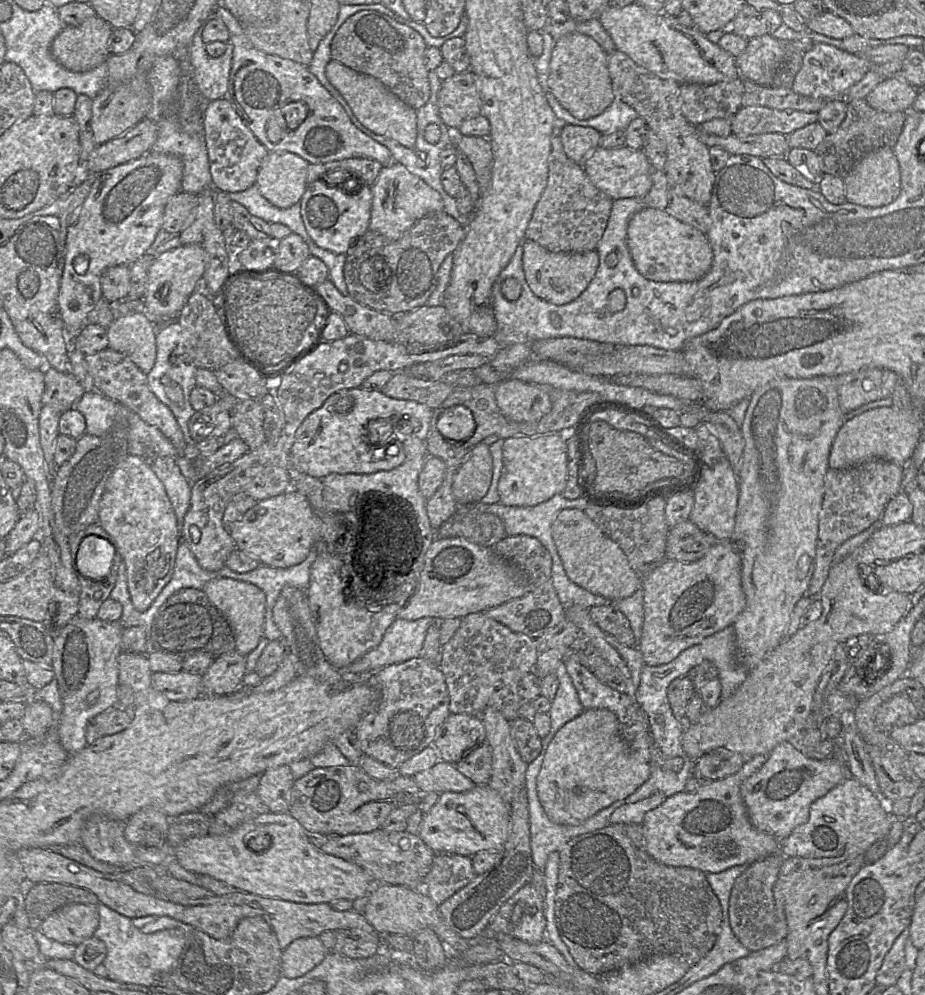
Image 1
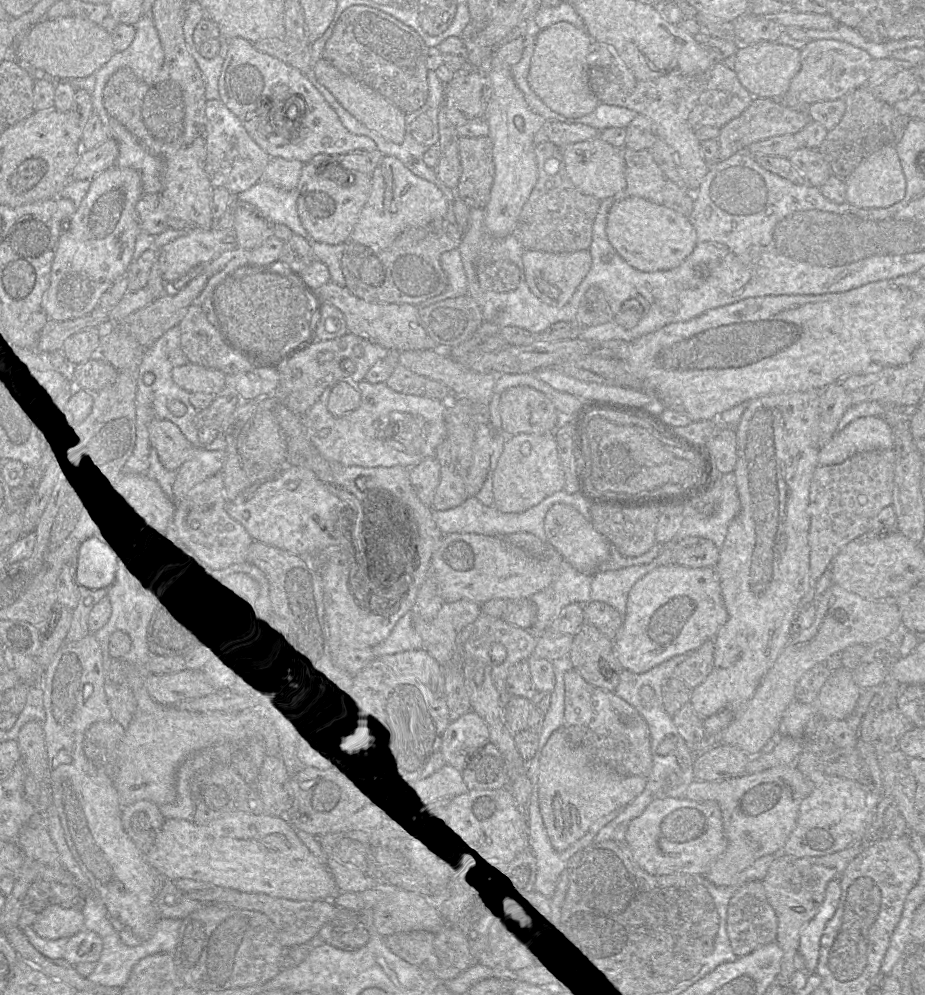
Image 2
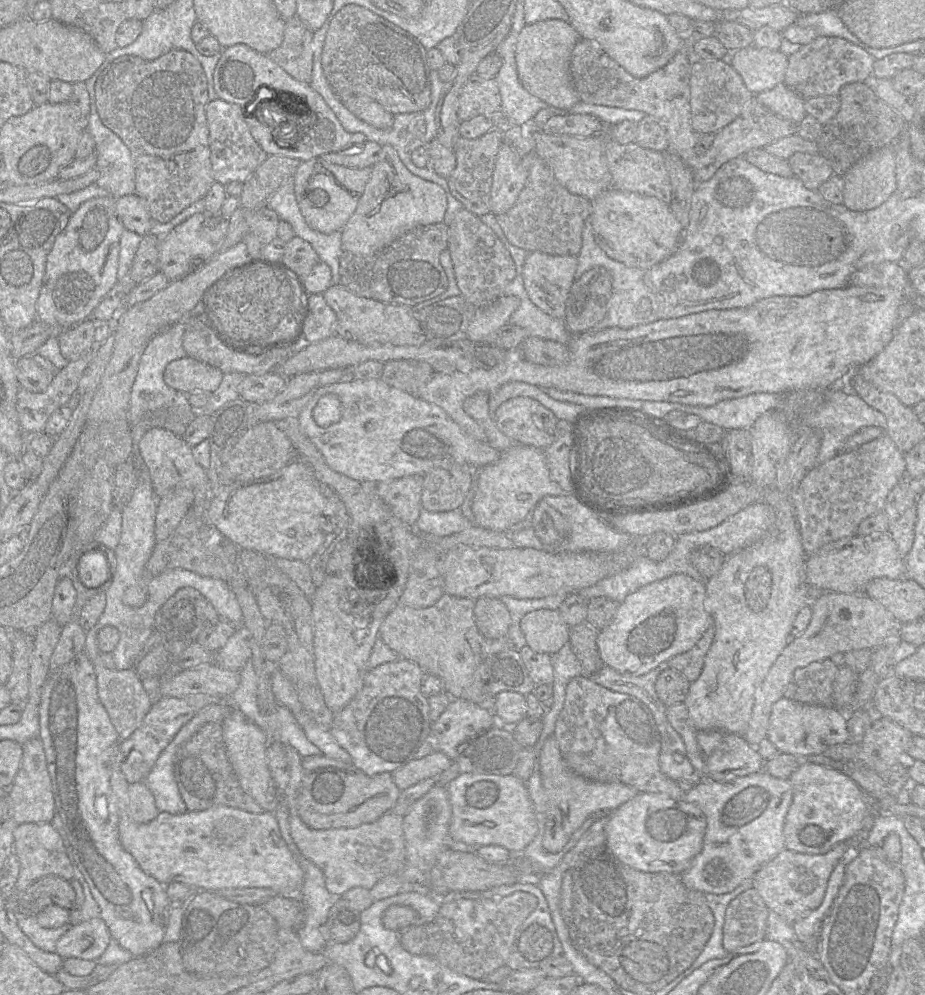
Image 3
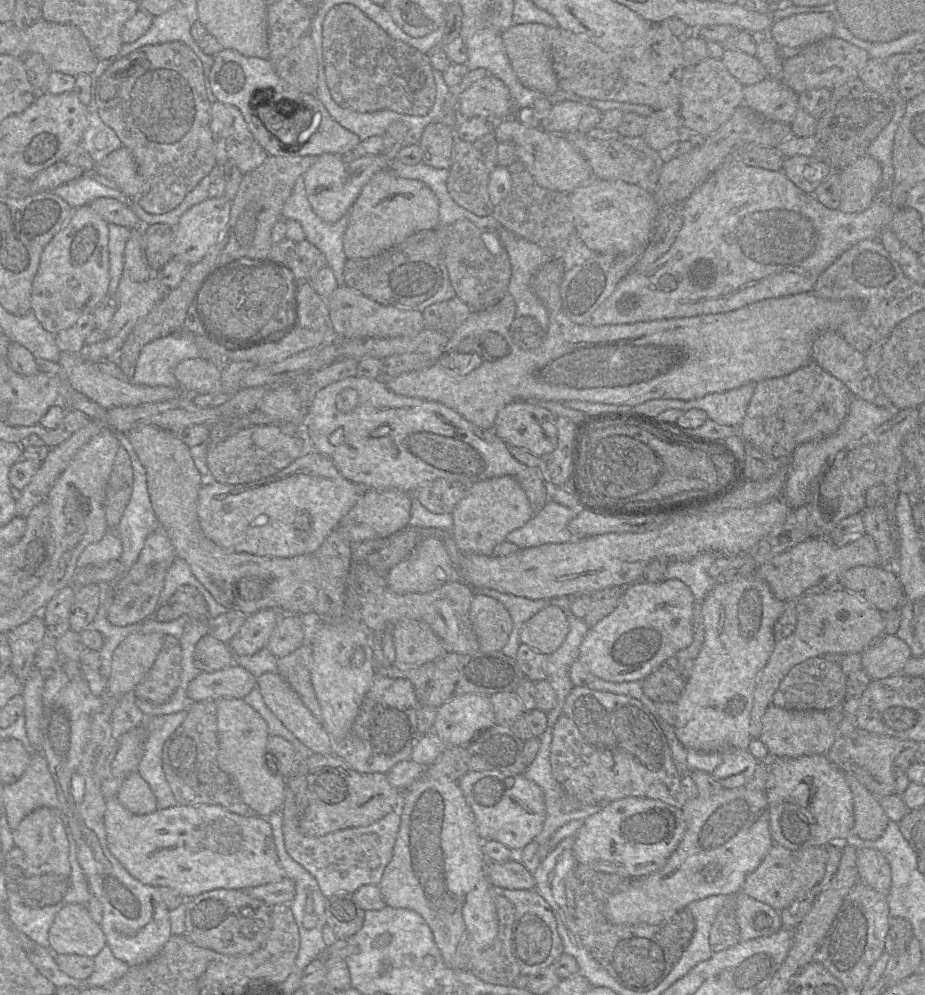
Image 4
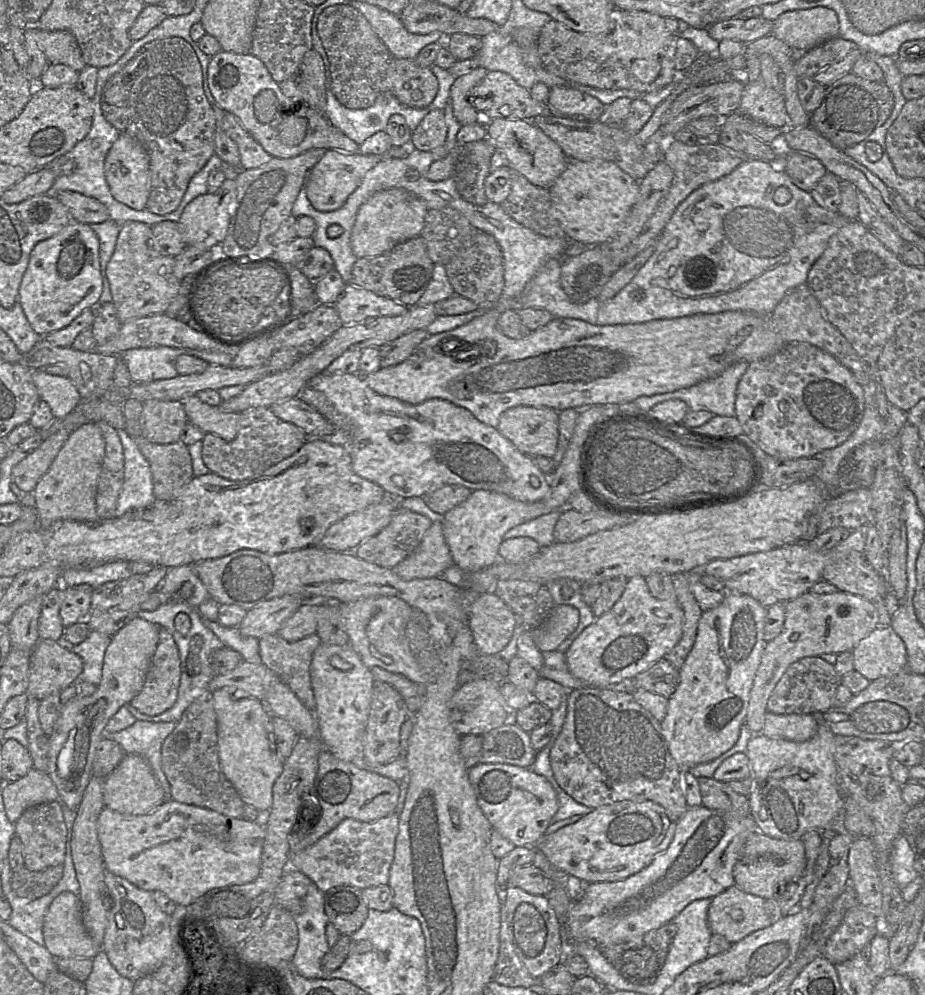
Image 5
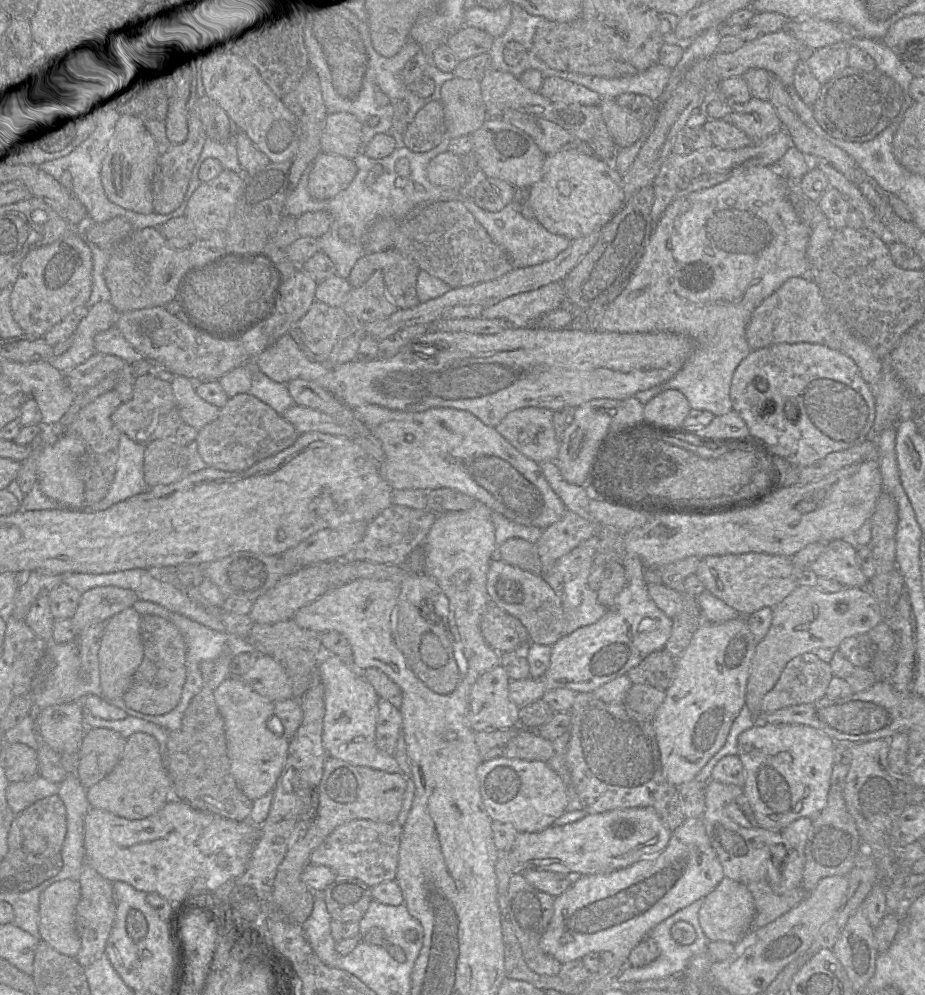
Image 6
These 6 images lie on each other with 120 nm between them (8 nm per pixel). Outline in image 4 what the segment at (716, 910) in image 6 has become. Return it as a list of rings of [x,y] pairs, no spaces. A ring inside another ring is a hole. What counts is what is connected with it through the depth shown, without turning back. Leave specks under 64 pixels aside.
[[[739,892],[734,897],[741,941],[766,937],[780,930],[780,912],[770,905]]]

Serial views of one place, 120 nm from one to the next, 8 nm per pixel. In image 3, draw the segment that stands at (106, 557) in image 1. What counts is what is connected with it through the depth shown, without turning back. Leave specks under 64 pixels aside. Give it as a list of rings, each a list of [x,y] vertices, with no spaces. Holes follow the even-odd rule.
[[[97,550],[83,553],[78,559],[77,570],[80,581],[87,588],[98,588],[112,577],[107,558]]]

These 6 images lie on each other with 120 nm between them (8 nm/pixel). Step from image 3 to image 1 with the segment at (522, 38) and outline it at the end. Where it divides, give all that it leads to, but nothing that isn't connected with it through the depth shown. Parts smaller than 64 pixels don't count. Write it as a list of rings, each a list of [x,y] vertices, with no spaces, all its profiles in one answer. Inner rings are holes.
[[[578,32],[566,34],[555,41],[547,86],[561,106],[578,120],[601,114],[615,98],[607,53],[591,37]]]

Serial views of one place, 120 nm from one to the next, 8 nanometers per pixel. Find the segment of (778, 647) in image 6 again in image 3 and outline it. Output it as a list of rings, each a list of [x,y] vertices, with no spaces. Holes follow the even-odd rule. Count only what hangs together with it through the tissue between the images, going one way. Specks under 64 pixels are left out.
[[[825,592],[810,603],[812,617],[809,625],[800,635],[790,638],[756,691],[750,725],[743,735],[751,746],[757,747],[767,737],[772,707],[784,697],[796,669],[839,652],[872,650],[900,625],[884,606],[864,594]]]

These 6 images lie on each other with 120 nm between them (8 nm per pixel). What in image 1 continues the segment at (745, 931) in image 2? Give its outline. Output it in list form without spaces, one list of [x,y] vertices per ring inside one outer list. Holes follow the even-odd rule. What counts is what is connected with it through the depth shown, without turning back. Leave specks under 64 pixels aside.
[[[776,853],[750,864],[732,888],[729,901],[730,926],[738,940],[751,952],[765,949],[786,937],[785,918],[773,896],[773,887],[785,858]]]

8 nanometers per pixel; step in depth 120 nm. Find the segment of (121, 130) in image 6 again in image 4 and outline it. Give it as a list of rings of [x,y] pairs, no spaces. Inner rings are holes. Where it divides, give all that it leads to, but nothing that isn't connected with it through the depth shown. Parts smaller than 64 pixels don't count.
[[[124,146],[112,151],[101,162],[96,163],[93,172],[85,173],[98,174],[113,181],[116,184],[117,189],[130,199],[137,199],[141,193],[141,178],[137,171],[134,158],[131,152]]]

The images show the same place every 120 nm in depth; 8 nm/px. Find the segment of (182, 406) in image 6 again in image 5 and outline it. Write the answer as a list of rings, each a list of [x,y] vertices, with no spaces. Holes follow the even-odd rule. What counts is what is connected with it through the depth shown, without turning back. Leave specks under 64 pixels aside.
[[[196,395],[187,396],[181,402],[188,423],[204,433],[216,434],[227,442],[234,440],[238,432],[240,413],[224,413],[218,407],[202,402]]]

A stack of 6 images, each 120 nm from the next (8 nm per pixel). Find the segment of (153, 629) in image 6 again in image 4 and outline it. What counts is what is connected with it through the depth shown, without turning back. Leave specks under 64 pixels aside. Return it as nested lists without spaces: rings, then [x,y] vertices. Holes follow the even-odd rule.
[[[165,635],[153,666],[134,690],[136,697],[147,699],[156,705],[168,701],[180,682],[181,660],[178,639]]]

